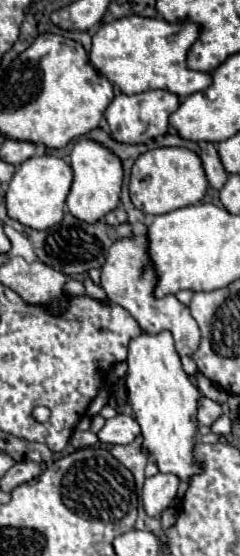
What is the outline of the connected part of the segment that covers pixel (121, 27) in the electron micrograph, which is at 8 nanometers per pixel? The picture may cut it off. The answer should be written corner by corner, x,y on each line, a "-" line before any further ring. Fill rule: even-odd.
122,17
106,23
98,33
94,33
90,63
126,95
142,93
148,89
166,89
178,97
188,97
210,87
212,83
210,73
192,71
186,65
188,51
196,43
200,31
200,25
192,21
168,23
160,17

